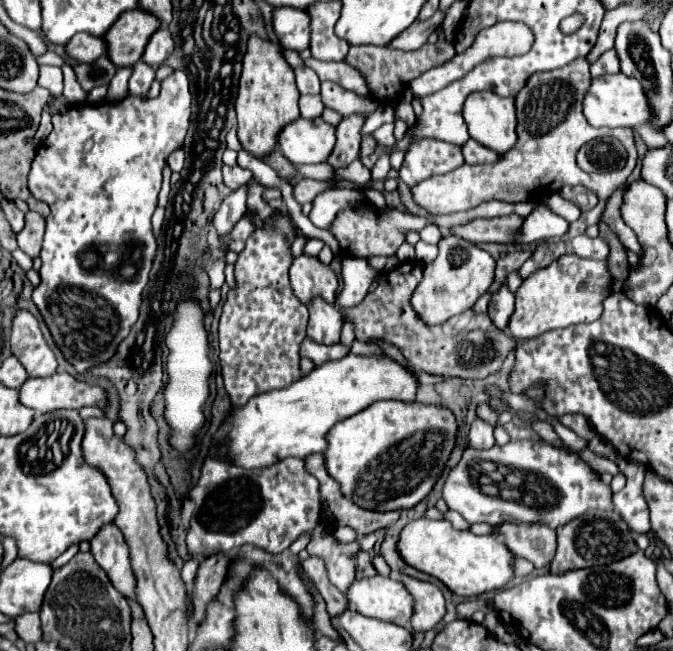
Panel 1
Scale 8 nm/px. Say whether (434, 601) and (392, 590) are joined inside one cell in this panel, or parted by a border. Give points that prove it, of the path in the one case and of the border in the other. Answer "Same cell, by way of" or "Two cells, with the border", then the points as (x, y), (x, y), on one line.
Two cells, with the border (398, 580), (404, 585), (404, 588), (408, 589), (408, 592), (412, 595), (413, 598), (413, 614), (411, 617), (410, 628)

